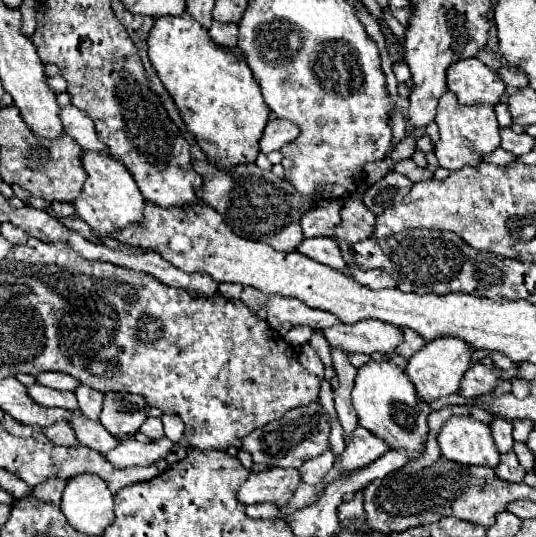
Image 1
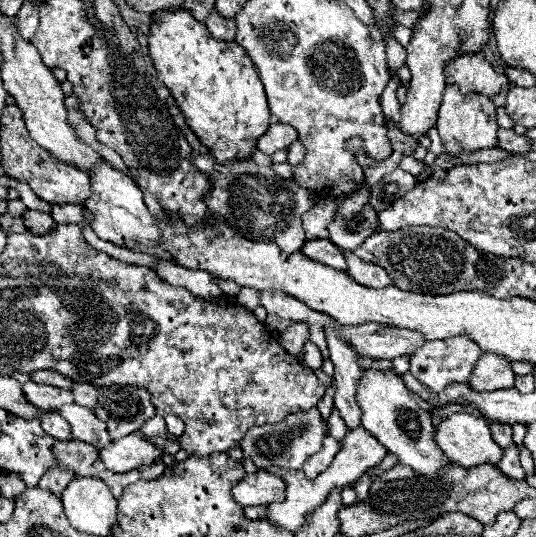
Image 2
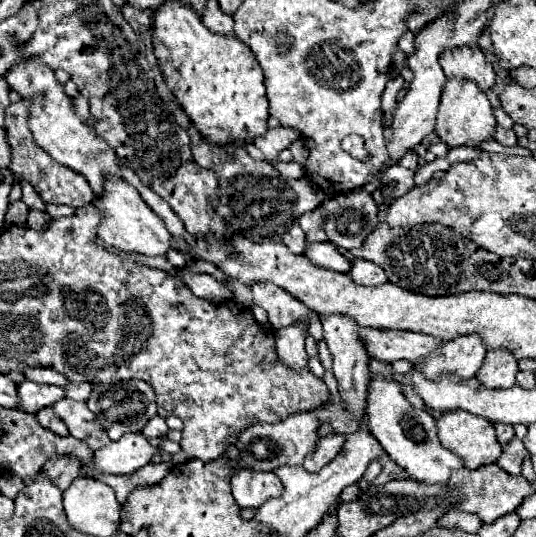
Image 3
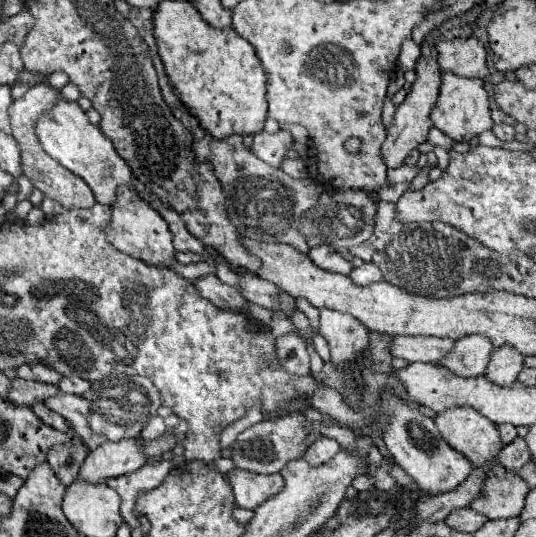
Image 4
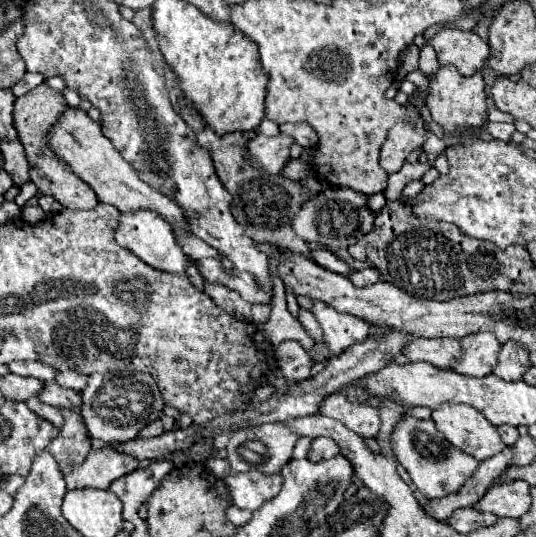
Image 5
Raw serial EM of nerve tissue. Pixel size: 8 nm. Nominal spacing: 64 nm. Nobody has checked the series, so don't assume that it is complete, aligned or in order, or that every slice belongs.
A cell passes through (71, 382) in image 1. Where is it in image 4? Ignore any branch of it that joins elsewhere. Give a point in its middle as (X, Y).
(38, 373)

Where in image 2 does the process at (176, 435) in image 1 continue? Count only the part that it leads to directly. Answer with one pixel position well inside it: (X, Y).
(175, 425)

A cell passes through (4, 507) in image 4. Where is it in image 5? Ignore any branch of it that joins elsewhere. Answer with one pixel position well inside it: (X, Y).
(0, 503)

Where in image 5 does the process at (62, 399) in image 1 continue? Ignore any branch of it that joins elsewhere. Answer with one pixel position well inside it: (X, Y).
(21, 389)

